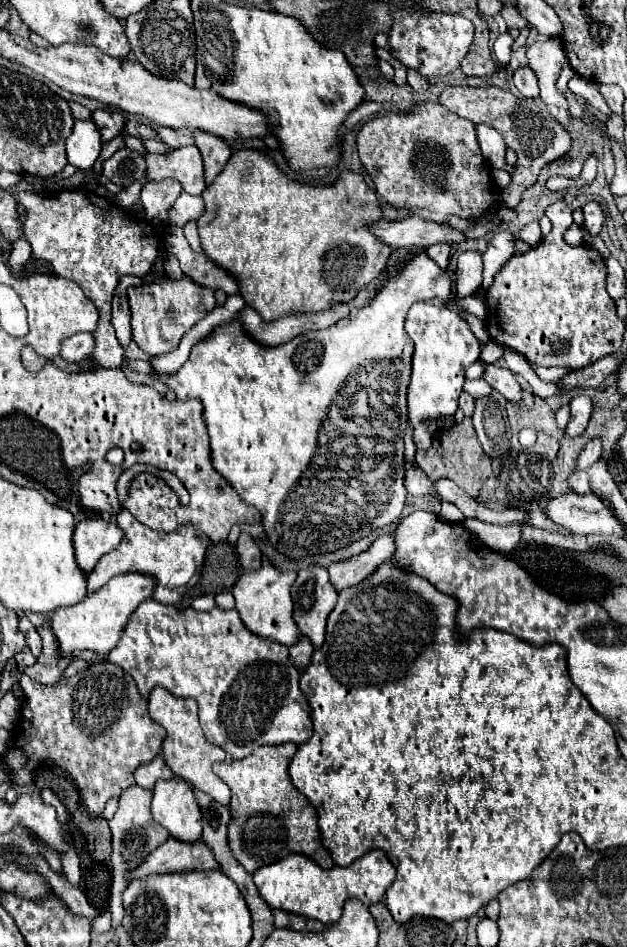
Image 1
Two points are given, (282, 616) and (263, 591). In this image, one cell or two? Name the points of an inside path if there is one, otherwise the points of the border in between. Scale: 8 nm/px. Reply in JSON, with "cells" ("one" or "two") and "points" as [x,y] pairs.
{"cells":"one","points":[[276,611]]}

